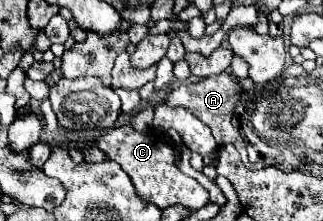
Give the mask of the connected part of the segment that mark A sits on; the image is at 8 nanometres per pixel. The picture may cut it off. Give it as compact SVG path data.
M220 74L220 76L206 76L206 78L200 78L198 82L188 82L188 84L182 84L178 88L174 88L168 96L168 104L170 106L184 106L188 108L202 124L206 124L210 130L212 130L212 136L214 140L222 146L222 144L234 144L236 150L242 154L244 158L244 164L248 168L256 168L256 166L250 166L250 162L246 160L246 146L244 146L244 140L240 136L240 132L232 126L232 112L236 108L236 80L234 76L230 74Z

